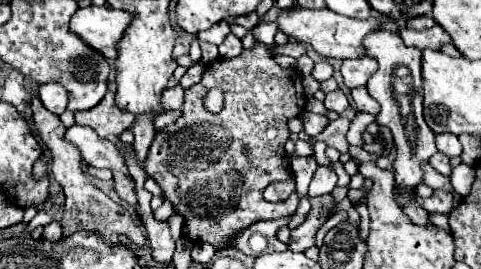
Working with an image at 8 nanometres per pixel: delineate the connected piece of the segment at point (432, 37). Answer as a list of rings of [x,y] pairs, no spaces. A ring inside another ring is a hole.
[[[435,24],[435,26],[429,28],[429,30],[421,30],[421,32],[403,28],[401,38],[403,38],[403,42],[405,42],[407,46],[419,48],[419,50],[425,50],[425,48],[441,50],[443,44],[449,44],[449,42],[451,42],[451,36],[449,36],[439,24]]]

